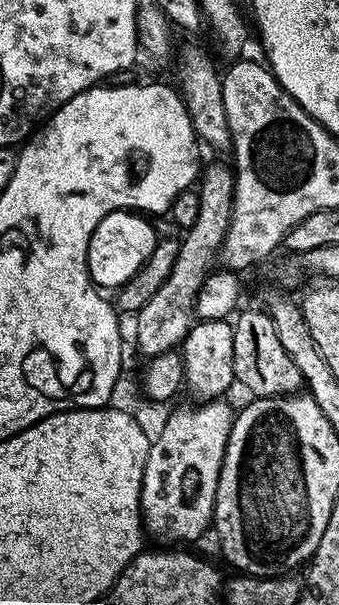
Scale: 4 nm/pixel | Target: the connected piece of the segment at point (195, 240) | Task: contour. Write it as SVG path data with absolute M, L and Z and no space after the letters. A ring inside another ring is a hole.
M213 161L217 162L211 163L206 170L204 167L200 171L199 181L195 186L197 195L199 196L199 216L195 216L195 224L191 224L191 228L184 231L183 237L181 238L181 247L175 256L175 264L171 268L167 280L163 280L159 292L155 292L155 296L151 296L151 300L147 300L147 304L143 304L143 308L136 311L137 346L145 353L145 356L165 354L168 350L177 350L181 343L185 341L189 327L195 321L193 304L197 299L197 293L203 284L203 280L214 269L215 263L218 261L221 253L221 245L227 236L227 228L233 215L233 179L235 174L228 165L225 167L221 163L224 161Z

